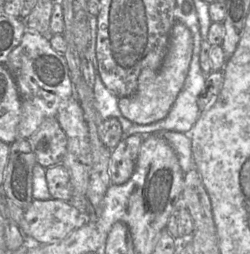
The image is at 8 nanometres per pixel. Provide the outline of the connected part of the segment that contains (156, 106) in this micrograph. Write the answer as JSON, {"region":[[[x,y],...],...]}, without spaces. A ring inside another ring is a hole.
{"region":[[[179,21],[173,25],[167,54],[158,70],[145,68],[138,77],[136,91],[118,99],[122,115],[133,124],[145,125],[167,116],[186,80],[193,53],[193,38],[190,30]]]}

